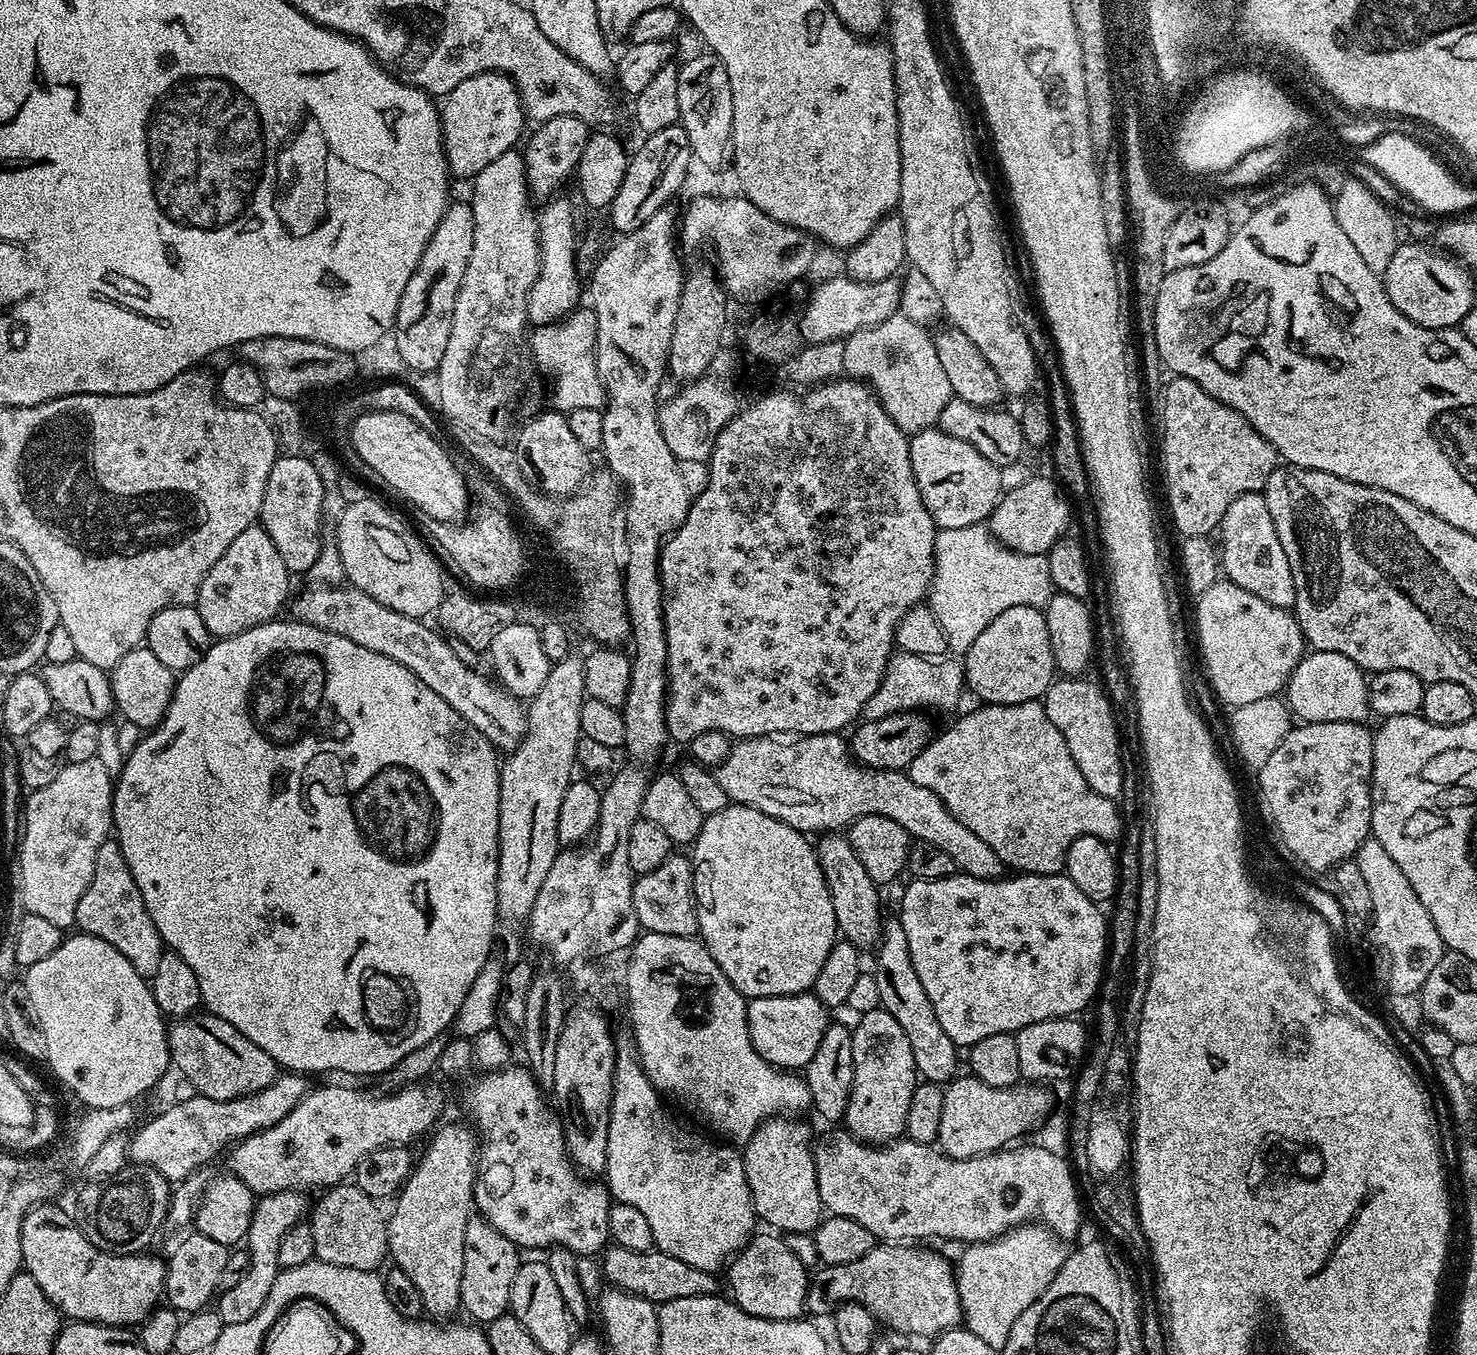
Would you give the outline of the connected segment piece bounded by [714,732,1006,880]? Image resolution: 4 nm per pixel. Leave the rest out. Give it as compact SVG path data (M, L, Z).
M827 732L792 738L787 742L771 736L740 738L733 743L726 762L714 770L714 775L731 803L762 810L762 814L770 814L770 818L778 818L799 832L832 834L847 829L859 816L881 816L890 818L890 822L898 822L898 826L902 826L902 830L906 830L913 841L946 854L946 858L950 858L950 862L954 862L963 875L983 880L999 880L1005 875L1006 866L1002 858L998 858L998 854L994 854L994 850L990 850L990 846L986 846L978 834L962 826L962 822L958 822L954 814L946 810L938 794L926 790L926 786L918 786L908 777L907 771L891 772L885 768L866 768L859 764L850 751L849 741L843 735Z

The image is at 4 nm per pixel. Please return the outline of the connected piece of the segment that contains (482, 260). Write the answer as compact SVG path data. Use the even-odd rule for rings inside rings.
M519 151L498 154L498 158L479 172L471 184L474 250L470 250L470 266L466 266L466 274L462 274L462 286L454 302L450 342L446 342L446 354L442 354L434 379L440 391L441 413L444 411L450 419L457 420L460 428L469 428L491 440L503 441L512 424L507 408L519 398L524 379L528 376L528 364L524 361L526 329L529 327L528 295L540 273L540 221L537 209L532 209L524 158Z

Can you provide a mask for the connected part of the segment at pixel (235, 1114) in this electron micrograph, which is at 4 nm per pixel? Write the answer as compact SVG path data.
M285 1071L277 1075L270 1086L242 1098L215 1100L192 1094L189 1100L180 1100L170 1105L165 1112L158 1113L144 1125L141 1123L131 1133L133 1136L128 1140L131 1163L150 1166L169 1182L185 1180L200 1170L203 1164L210 1163L223 1148L231 1149L255 1132L282 1122L282 1118L286 1118L286 1114L290 1114L290 1110L294 1110L294 1106L298 1106L298 1102L302 1102L302 1098L310 1091L308 1080L307 1075Z

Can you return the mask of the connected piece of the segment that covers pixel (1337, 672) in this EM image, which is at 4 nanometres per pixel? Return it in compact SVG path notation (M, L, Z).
M1309 651L1292 671L1292 677L1286 685L1287 692L1286 703L1291 708L1293 717L1309 724L1318 722L1358 724L1367 721L1367 716L1370 716L1368 680L1364 669L1337 652Z

